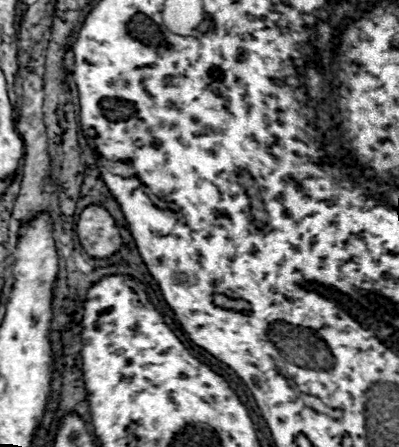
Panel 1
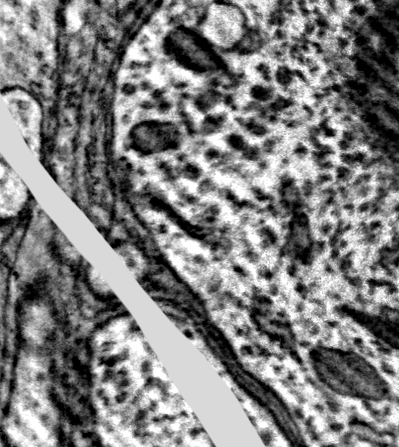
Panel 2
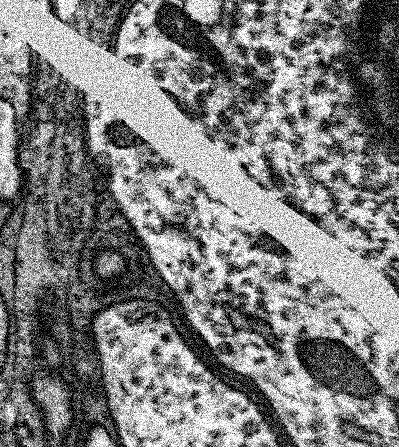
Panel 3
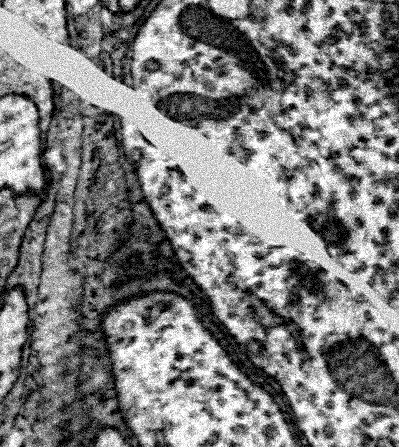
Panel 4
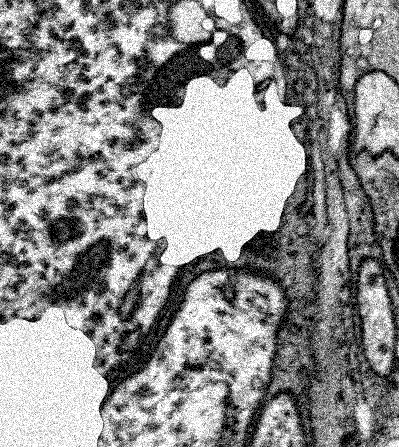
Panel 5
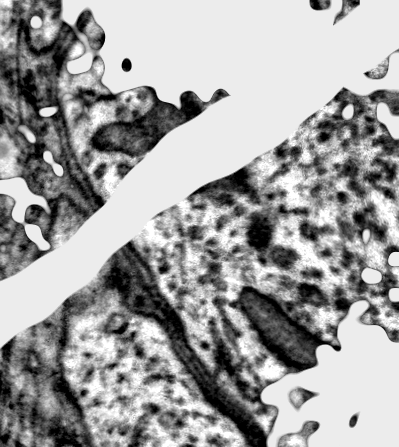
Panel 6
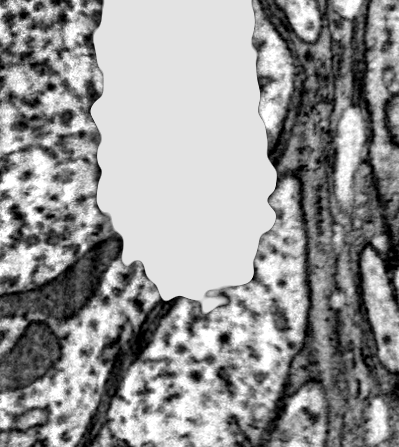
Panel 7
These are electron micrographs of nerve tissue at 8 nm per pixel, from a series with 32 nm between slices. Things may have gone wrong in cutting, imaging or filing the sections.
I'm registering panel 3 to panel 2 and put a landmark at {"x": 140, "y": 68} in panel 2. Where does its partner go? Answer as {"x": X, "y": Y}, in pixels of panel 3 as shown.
{"x": 135, "y": 40}

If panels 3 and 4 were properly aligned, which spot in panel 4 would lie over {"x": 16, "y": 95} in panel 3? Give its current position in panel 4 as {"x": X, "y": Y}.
{"x": 38, "y": 92}

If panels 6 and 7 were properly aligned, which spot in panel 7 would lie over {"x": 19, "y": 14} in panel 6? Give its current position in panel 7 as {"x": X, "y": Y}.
{"x": 327, "y": 2}

